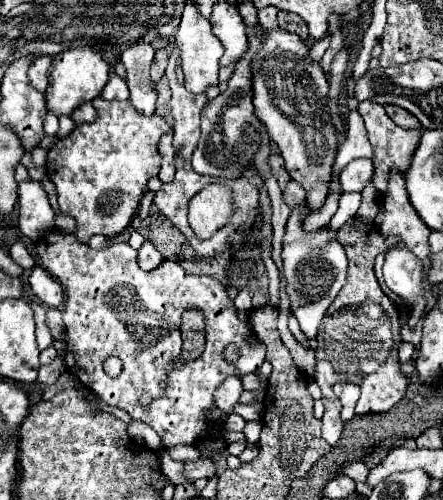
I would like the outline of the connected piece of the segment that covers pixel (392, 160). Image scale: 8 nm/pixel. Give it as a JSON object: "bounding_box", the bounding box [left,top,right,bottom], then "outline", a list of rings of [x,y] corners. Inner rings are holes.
{"bounding_box":[358,102,418,198],"outline":[[[360,102],[358,106],[358,112],[360,116],[364,118],[364,124],[366,124],[366,132],[368,132],[368,140],[374,148],[374,156],[372,156],[372,162],[374,162],[374,188],[378,192],[380,198],[386,196],[386,188],[388,188],[388,176],[390,176],[390,170],[398,170],[398,172],[406,172],[406,168],[410,168],[410,160],[414,156],[414,148],[418,148],[418,132],[416,130],[406,130],[406,128],[400,128],[396,126],[384,112],[384,106],[376,104],[376,102]]]}

